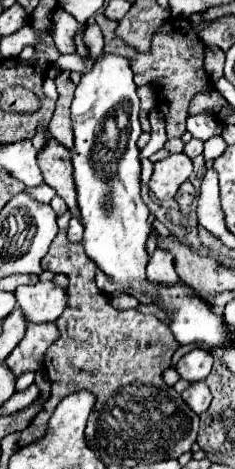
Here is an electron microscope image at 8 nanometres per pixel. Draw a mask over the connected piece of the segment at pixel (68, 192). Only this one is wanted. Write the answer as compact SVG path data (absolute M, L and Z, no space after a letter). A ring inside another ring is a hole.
M48 140L44 150L38 154L40 172L44 182L56 190L56 194L68 204L68 210L74 218L80 218L78 202L76 202L76 184L72 176L72 160L70 150L66 150L56 140Z

